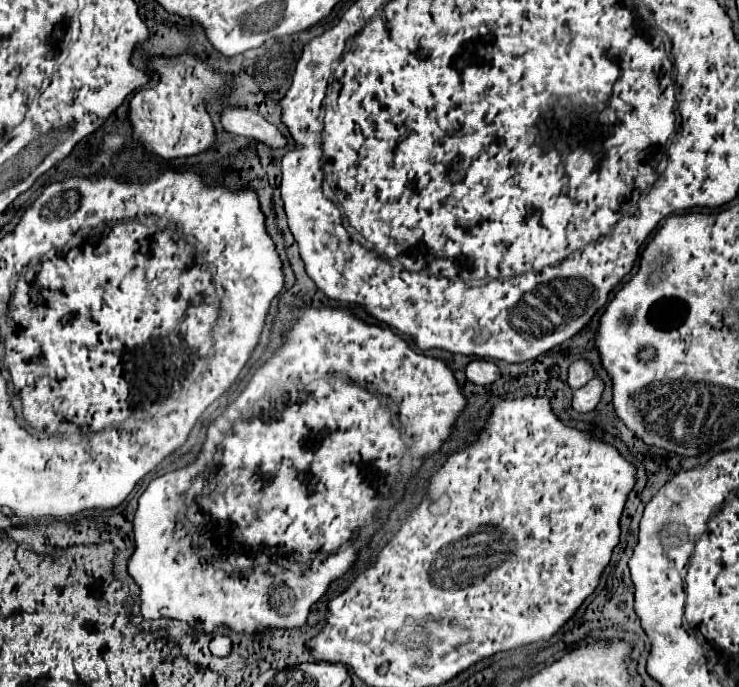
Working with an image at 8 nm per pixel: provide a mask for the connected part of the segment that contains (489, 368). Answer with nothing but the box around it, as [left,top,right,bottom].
[465,360,501,384]

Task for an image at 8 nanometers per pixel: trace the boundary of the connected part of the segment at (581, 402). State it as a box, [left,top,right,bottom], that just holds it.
[571,378,603,412]

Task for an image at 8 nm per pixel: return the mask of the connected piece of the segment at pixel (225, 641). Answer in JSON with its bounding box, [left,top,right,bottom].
[209,636,231,658]

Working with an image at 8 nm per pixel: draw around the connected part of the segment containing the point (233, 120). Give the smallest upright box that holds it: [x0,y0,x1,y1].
[221,108,289,150]

